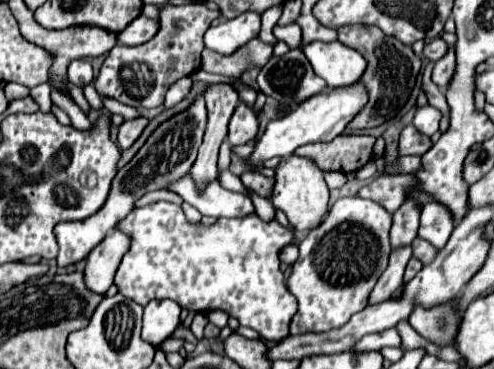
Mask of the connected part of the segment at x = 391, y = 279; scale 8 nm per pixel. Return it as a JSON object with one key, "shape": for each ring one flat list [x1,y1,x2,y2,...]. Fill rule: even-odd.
{"shape":[[401,247,391,253,387,269,383,271,383,275,379,277,369,295,369,303,381,303,383,299,389,299,403,285,403,273,409,259,411,259,411,247]]}

